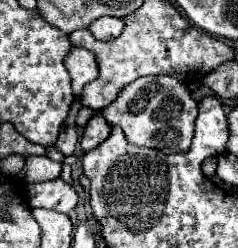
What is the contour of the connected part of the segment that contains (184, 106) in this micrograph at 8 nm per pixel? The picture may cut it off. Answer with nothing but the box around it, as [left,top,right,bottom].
[100,76,198,154]

